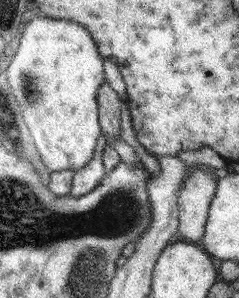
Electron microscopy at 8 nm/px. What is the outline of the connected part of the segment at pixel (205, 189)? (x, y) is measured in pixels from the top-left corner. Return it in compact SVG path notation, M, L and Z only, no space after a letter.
M196 165L189 167L178 204L179 231L185 241L200 241L205 232L209 205L215 196L217 179Z

